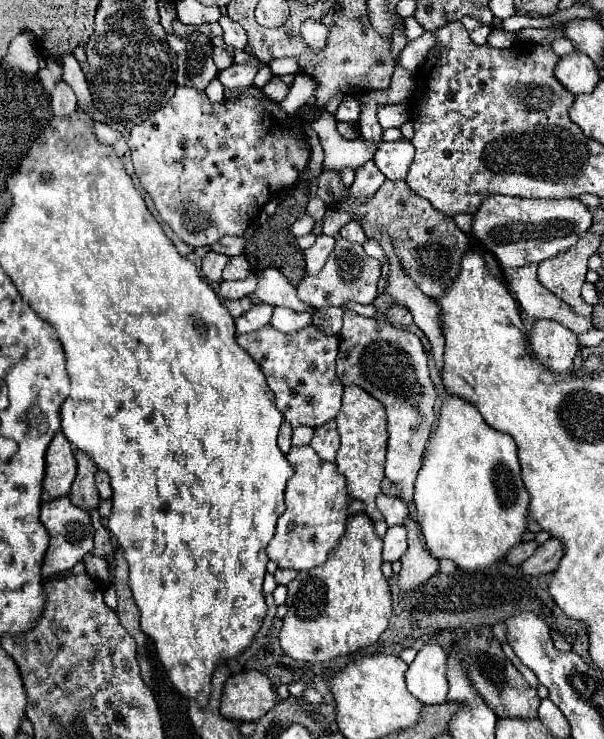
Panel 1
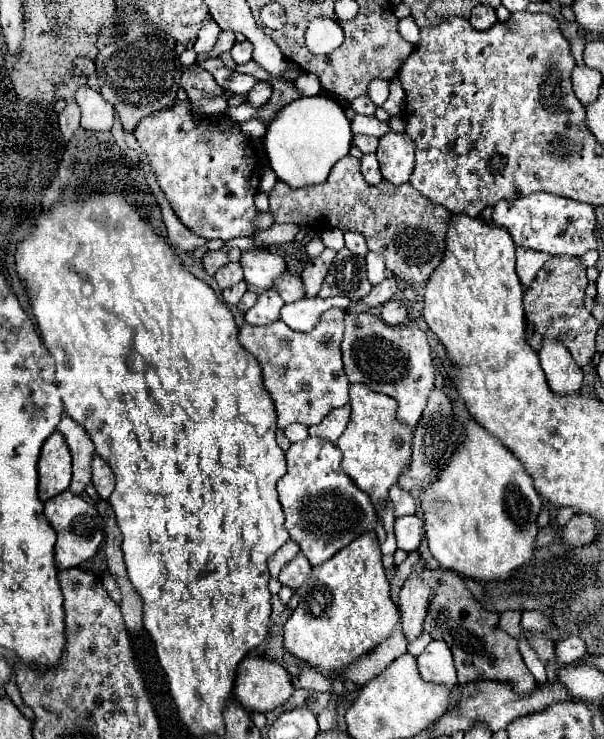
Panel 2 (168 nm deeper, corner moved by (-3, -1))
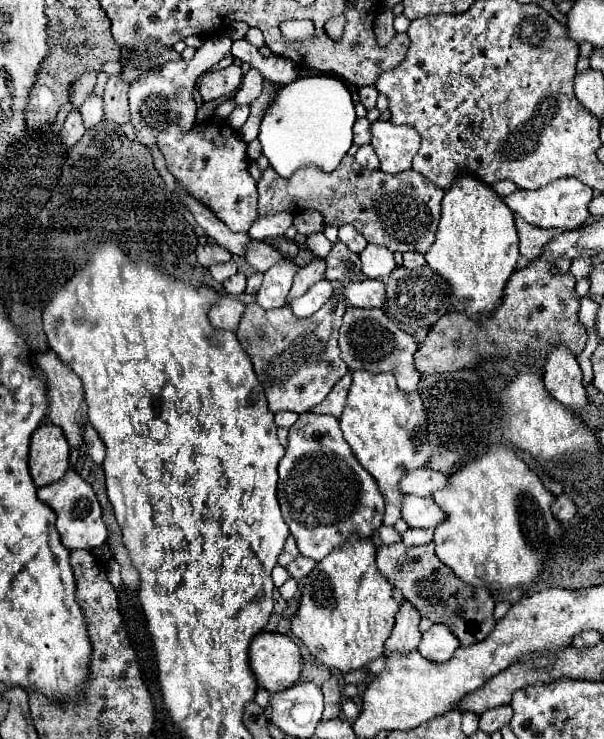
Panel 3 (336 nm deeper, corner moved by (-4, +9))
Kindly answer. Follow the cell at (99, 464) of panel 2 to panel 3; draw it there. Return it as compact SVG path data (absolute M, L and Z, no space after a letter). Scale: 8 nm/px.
M91 424L85 426L85 454L99 466L105 460L105 444L101 442L101 438L97 436L97 432L93 430Z

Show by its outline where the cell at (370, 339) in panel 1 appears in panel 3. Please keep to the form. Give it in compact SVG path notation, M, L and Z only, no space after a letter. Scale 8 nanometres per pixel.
M349 306L343 324L339 328L339 348L341 358L349 370L367 370L371 374L391 372L397 378L397 384L403 392L417 392L421 382L421 372L415 368L413 356L417 352L417 342L411 334L393 324L383 310L375 308L353 308Z

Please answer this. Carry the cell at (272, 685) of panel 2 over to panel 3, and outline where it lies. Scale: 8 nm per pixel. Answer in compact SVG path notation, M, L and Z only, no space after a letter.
M261 632L251 640L249 666L257 686L273 694L291 688L299 680L301 654L289 636Z

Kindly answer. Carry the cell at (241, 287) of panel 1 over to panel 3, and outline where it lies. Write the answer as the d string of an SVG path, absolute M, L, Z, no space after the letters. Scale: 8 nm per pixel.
M235 274L223 282L223 288L227 294L243 294L245 290L245 274Z

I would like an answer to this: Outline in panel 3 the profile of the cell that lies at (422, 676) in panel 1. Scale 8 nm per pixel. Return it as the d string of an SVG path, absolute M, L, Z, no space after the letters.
M433 624L427 632L423 632L419 642L421 656L431 662L447 662L457 648L459 640L443 624Z

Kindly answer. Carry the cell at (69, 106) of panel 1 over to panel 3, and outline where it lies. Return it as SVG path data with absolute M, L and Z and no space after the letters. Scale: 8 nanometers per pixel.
M73 110L67 114L67 120L61 128L61 138L63 138L63 144L67 148L71 148L75 142L81 140L81 136L85 134L85 126L83 126L83 118L79 114L79 110Z

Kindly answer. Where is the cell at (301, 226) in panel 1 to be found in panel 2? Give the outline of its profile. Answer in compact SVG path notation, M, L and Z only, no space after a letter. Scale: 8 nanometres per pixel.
M272 224L266 230L260 230L254 234L254 244L256 246L272 246L272 244L284 244L294 240L294 236L298 234L298 226L296 224Z

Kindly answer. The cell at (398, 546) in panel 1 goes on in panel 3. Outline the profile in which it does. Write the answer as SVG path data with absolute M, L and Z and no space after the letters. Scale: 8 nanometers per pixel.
M405 496L401 518L409 524L409 528L435 528L443 520L443 512L439 512L431 498Z

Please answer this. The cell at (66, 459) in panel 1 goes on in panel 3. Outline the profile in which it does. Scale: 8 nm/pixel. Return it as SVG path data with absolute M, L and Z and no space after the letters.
M43 422L31 436L29 470L41 488L57 482L69 468L69 446L59 426Z

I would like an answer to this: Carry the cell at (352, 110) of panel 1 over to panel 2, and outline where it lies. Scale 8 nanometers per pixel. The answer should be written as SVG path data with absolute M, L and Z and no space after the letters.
M358 96L356 100L350 102L350 106L356 110L356 114L366 114L366 116L372 116L376 112L376 106L374 102L368 98L368 96Z

